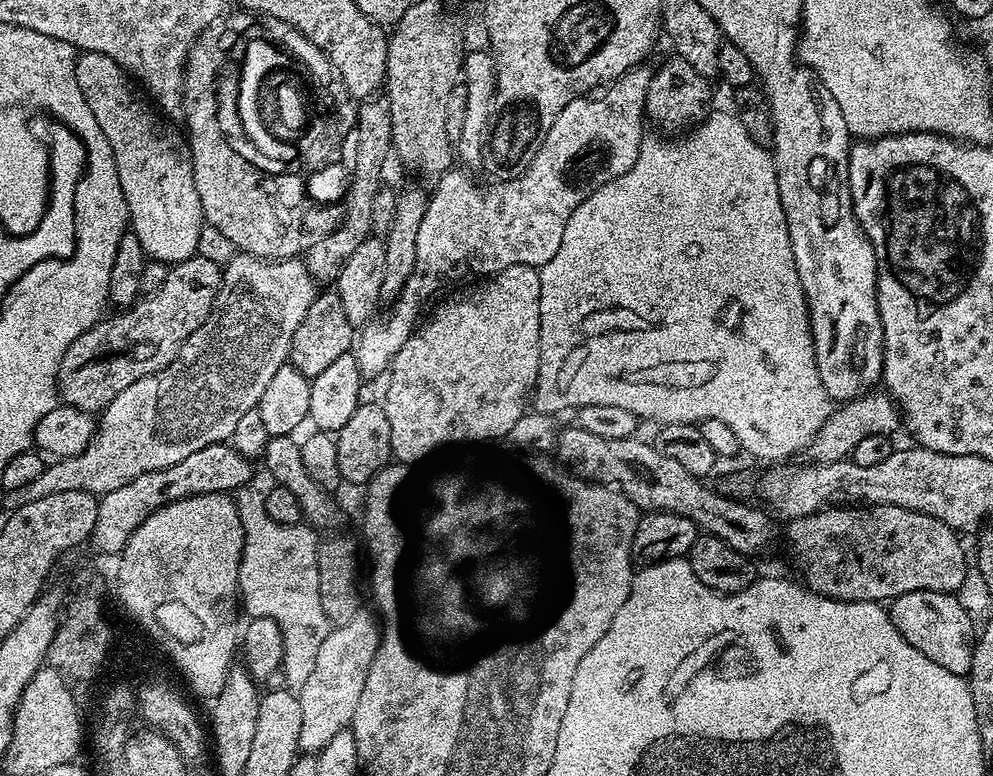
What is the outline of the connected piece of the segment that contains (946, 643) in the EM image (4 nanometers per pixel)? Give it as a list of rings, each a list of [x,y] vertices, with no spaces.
[[[914,590],[897,596],[891,601],[890,608],[890,622],[898,630],[903,643],[914,646],[914,650],[926,654],[930,662],[938,662],[938,666],[942,666],[942,670],[950,670],[950,674],[963,677],[969,675],[974,647],[974,625],[953,593]]]

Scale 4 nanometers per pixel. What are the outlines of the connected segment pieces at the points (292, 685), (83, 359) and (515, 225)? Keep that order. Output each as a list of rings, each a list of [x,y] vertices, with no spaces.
[[[249,486],[246,488],[235,489],[234,505],[236,514],[240,519],[240,528],[243,532],[243,547],[240,550],[240,568],[238,571],[239,579],[242,581],[242,600],[252,607],[251,615],[253,617],[265,616],[271,620],[275,620],[280,627],[282,638],[284,639],[284,662],[282,665],[282,676],[285,676],[287,687],[292,690],[299,690],[306,682],[306,678],[310,678],[311,672],[314,670],[314,658],[318,654],[318,646],[322,646],[322,638],[326,638],[328,629],[330,627],[326,614],[322,614],[322,602],[318,598],[318,566],[316,565],[316,549],[318,547],[318,536],[315,531],[307,523],[301,522],[298,524],[291,524],[290,526],[282,526],[278,522],[274,522],[266,514],[264,509],[264,497],[258,491],[255,492],[255,487]]]
[[[198,254],[191,256],[189,260],[171,265],[167,269],[162,286],[158,286],[158,290],[141,295],[130,310],[116,314],[120,316],[108,314],[97,320],[94,327],[86,330],[86,334],[79,336],[69,346],[62,358],[60,370],[56,373],[59,399],[71,408],[96,414],[107,408],[110,402],[114,402],[114,398],[118,398],[118,394],[122,394],[126,386],[134,386],[138,378],[155,376],[162,369],[168,368],[170,362],[176,360],[182,345],[188,343],[190,334],[197,332],[212,312],[220,289],[221,275],[221,265],[210,262],[210,258],[202,258]]]
[[[644,67],[631,68],[619,80],[607,85],[605,92],[608,93],[605,96],[580,96],[565,106],[554,118],[554,126],[550,126],[549,132],[545,134],[532,165],[518,178],[505,180],[496,186],[500,188],[479,188],[466,173],[456,172],[457,170],[449,170],[435,181],[436,193],[433,191],[429,195],[422,227],[418,229],[418,258],[414,262],[414,274],[410,274],[406,286],[391,301],[389,308],[392,309],[384,317],[381,315],[373,318],[359,329],[354,355],[356,365],[365,377],[376,376],[379,372],[380,375],[387,373],[392,367],[392,360],[398,350],[402,350],[402,346],[416,331],[424,303],[443,286],[444,279],[451,272],[469,268],[472,272],[481,272],[479,275],[487,278],[515,264],[538,270],[546,262],[550,262],[554,254],[558,254],[558,246],[562,246],[562,234],[566,230],[570,214],[574,214],[576,207],[595,188],[626,174],[630,166],[634,166],[640,148],[644,145],[644,103],[653,73],[651,67]]]

